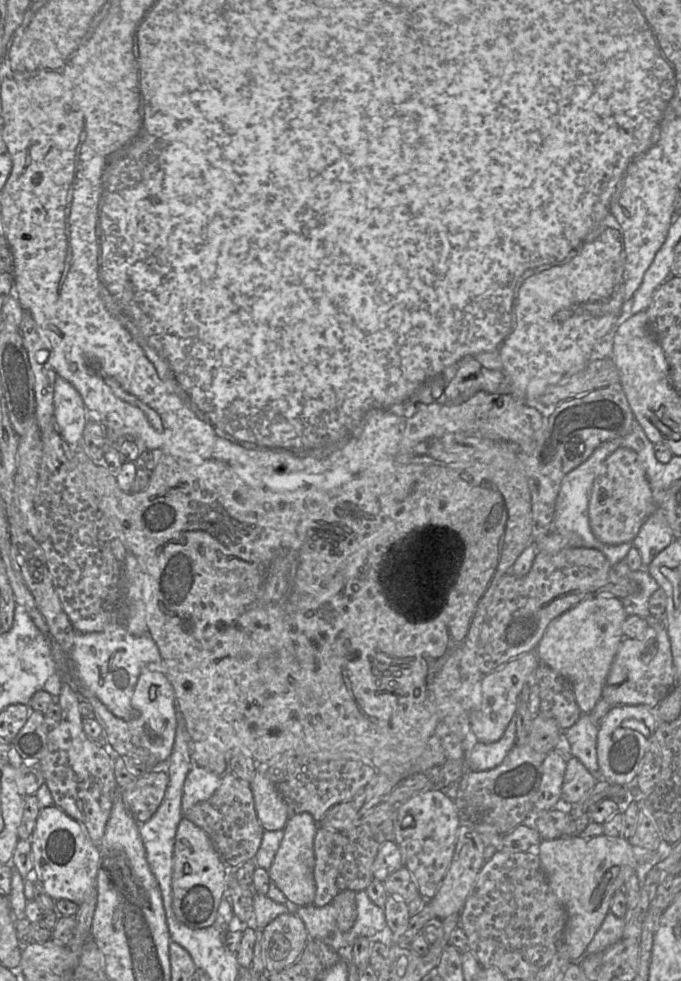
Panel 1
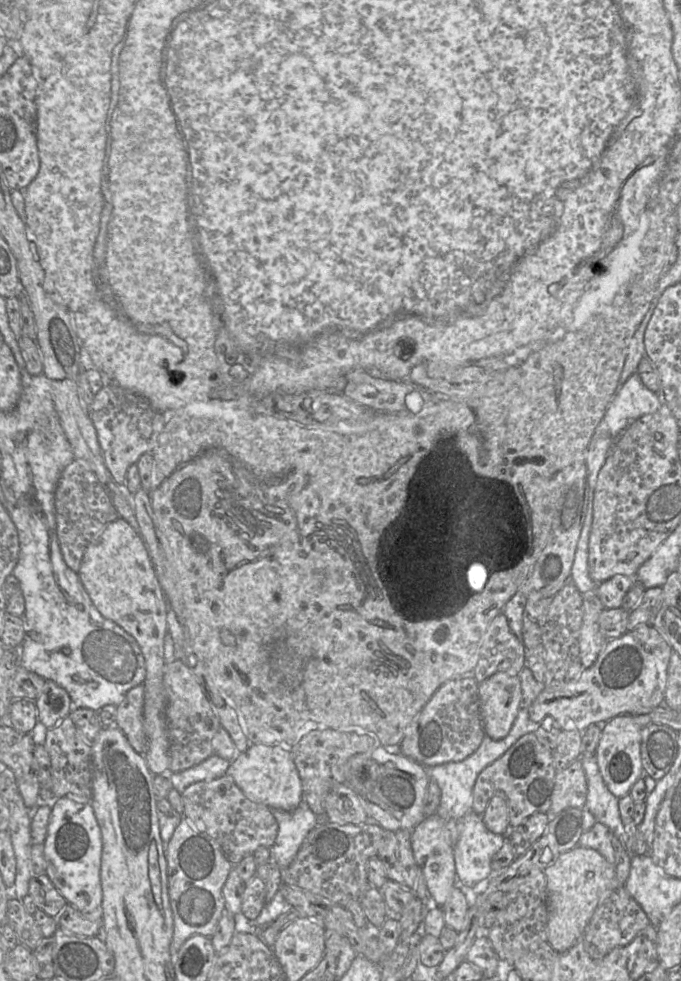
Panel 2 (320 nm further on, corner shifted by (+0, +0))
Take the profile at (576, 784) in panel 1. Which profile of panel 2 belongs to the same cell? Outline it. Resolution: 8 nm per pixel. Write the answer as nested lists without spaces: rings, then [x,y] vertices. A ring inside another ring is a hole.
[[[577,759],[565,769],[556,771],[551,805],[546,812],[548,819],[553,819],[566,808],[583,809],[587,788],[587,778],[580,760]]]

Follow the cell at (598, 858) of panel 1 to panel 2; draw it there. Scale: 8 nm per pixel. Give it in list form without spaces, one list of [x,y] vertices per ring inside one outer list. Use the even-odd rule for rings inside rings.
[[[575,846],[562,853],[557,860],[544,870],[547,887],[547,942],[559,953],[570,949],[584,931],[603,896],[620,886],[614,865],[598,851]]]

